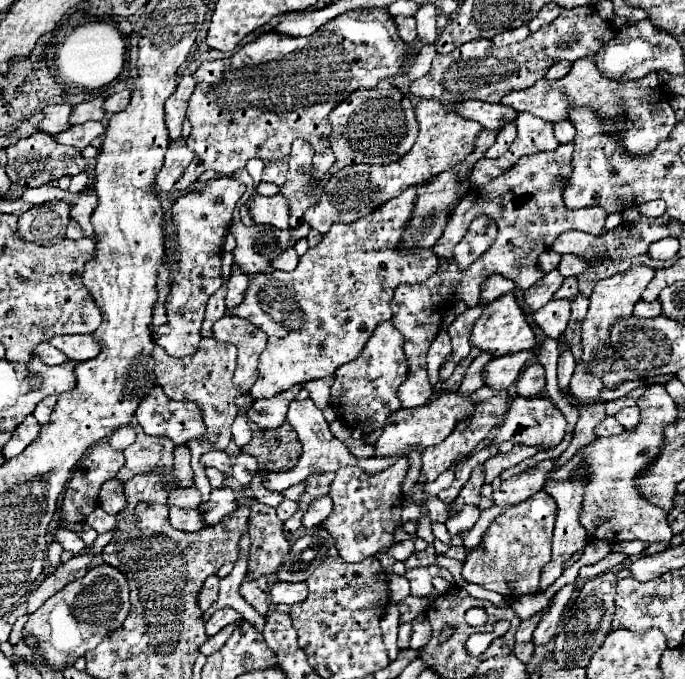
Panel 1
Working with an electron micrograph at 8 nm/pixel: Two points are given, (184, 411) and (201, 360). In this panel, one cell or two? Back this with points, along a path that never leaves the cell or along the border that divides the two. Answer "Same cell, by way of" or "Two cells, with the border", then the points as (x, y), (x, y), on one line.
Two cells, with the border (156, 385), (161, 386), (170, 399), (194, 401), (194, 403), (198, 404), (198, 407), (201, 407), (207, 433), (202, 439), (190, 441), (187, 446)

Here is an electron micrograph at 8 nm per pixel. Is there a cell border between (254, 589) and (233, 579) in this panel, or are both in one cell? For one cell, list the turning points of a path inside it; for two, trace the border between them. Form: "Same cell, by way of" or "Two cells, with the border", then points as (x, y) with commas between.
Two cells, with the border (247, 578), (241, 582), (241, 596), (257, 612), (266, 615)

